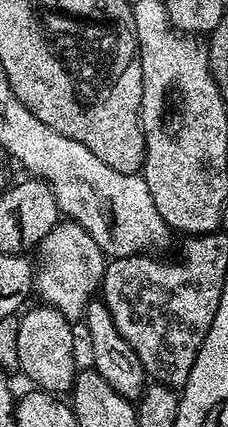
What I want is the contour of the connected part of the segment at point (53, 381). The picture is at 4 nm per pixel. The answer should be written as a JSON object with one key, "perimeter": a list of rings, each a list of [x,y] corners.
{"perimeter":[[[48,306],[26,307],[19,316],[19,362],[17,368],[27,379],[30,385],[36,386],[40,391],[54,394],[65,394],[72,389],[73,379],[77,376],[79,365],[77,356],[73,353],[73,328],[71,321],[57,308]]]}

